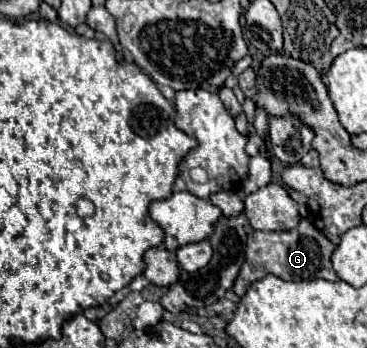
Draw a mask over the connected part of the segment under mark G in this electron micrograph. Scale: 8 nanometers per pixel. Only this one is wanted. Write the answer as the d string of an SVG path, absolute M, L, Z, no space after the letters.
M303 220L307 226L293 228L289 232L249 232L247 250L245 250L245 262L241 266L241 272L235 282L235 290L239 286L247 288L249 284L261 280L265 274L275 274L283 280L337 280L337 274L331 266L331 254L335 250L335 244L329 242L313 224Z

